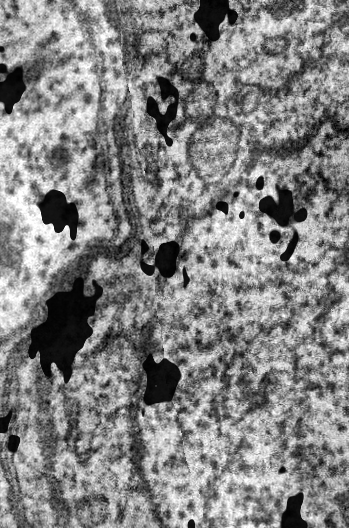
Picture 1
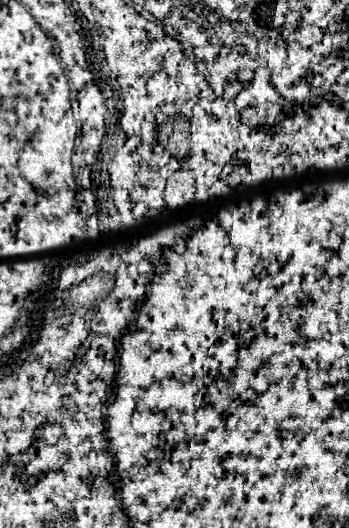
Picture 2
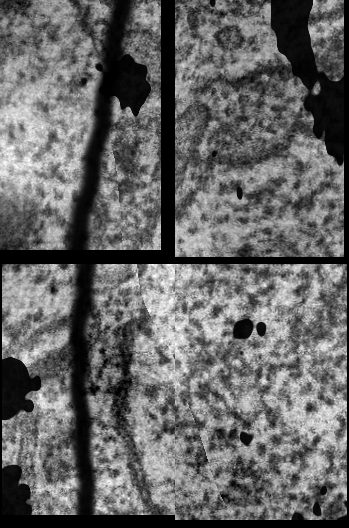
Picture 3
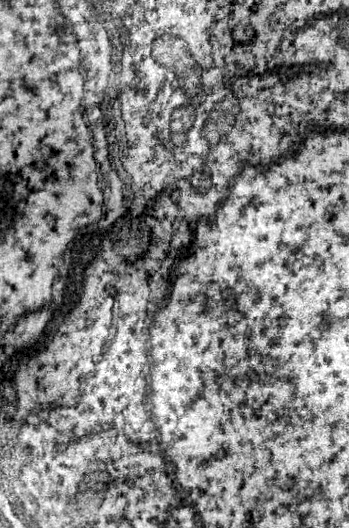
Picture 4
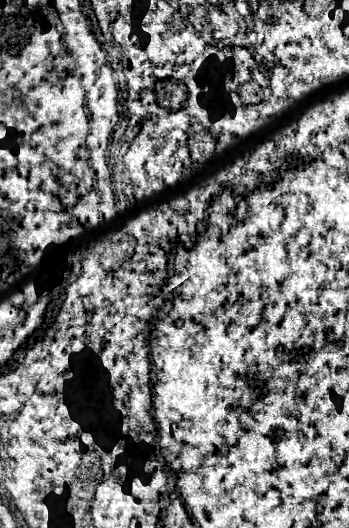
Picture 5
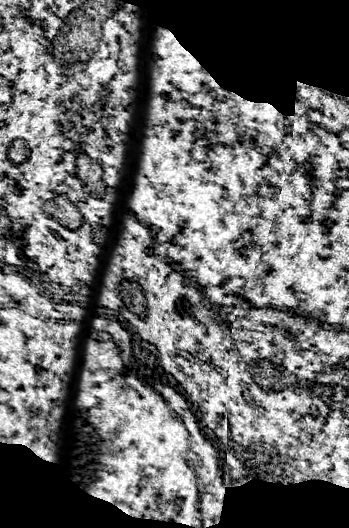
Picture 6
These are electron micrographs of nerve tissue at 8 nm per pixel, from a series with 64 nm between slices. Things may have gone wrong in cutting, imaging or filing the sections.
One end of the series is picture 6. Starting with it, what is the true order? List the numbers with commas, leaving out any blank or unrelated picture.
6, 5, 4, 3, 2, 1

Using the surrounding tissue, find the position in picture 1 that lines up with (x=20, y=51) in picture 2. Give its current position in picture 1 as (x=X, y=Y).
(x=46, y=22)

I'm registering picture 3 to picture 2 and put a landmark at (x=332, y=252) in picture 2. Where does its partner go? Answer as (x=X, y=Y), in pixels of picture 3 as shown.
(x=329, y=251)

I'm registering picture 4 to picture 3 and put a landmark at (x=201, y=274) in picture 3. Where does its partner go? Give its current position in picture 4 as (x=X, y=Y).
(x=232, y=272)

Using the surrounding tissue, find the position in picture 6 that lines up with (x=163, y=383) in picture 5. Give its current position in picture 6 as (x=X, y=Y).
(x=289, y=306)

